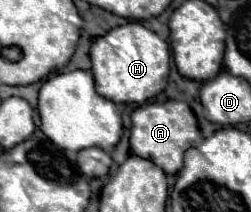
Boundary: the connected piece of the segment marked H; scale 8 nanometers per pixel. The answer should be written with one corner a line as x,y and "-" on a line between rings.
127,23
97,37
91,45
91,61
99,95
115,103
145,103
161,93
169,79
169,47
157,33
141,23

